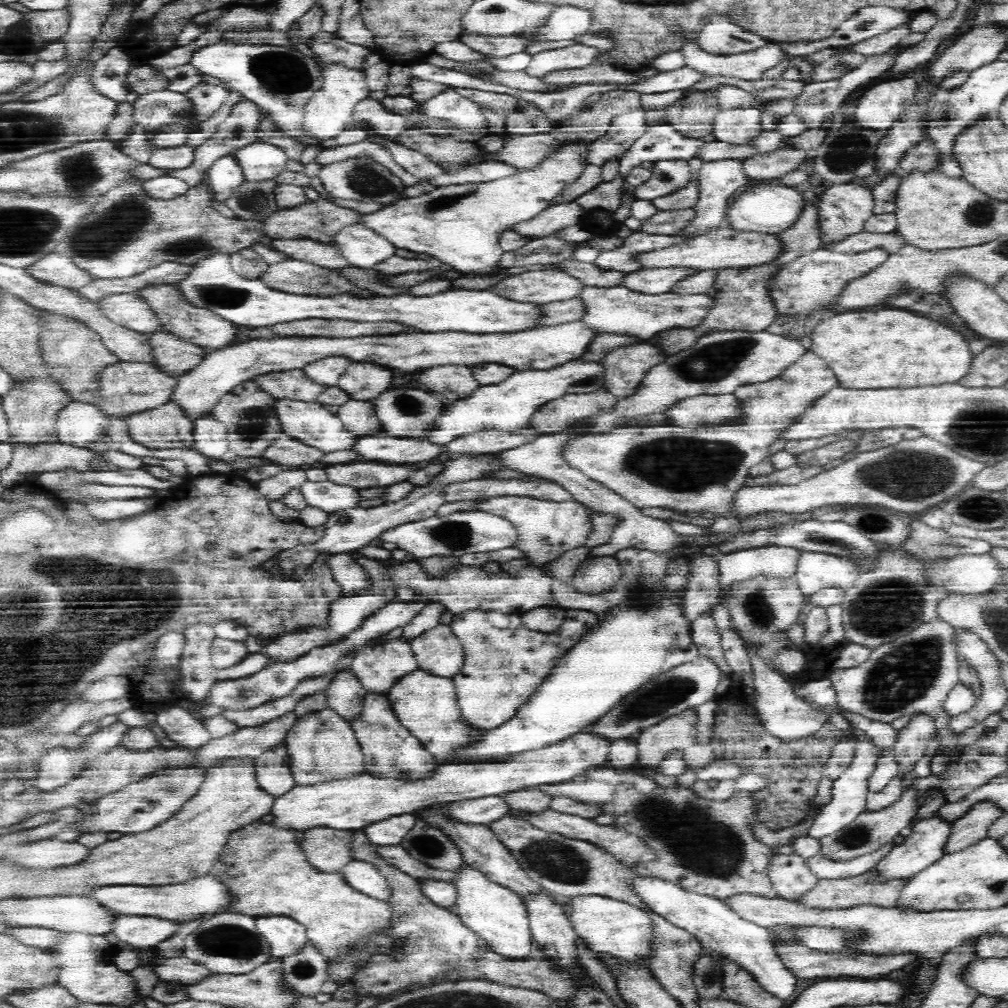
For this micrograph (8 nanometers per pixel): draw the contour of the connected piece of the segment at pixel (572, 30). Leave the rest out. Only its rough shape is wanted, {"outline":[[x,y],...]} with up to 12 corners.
{"outline":[[570,6],[550,12],[541,34],[572,39],[590,29],[590,13]]}

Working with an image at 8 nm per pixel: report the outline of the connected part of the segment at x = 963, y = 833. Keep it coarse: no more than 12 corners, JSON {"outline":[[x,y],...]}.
{"outline":[[976,804],[948,830],[942,854],[954,854],[988,838],[1003,811]]}

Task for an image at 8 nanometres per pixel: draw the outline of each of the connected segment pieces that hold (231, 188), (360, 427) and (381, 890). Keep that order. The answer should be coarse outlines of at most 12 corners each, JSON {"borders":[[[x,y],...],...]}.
{"borders":[[[230,155],[207,169],[214,202],[224,204],[243,185]],[[350,400],[338,416],[354,436],[382,428],[372,402]],[[350,859],[341,871],[354,891],[387,901],[392,891],[370,864]]]}

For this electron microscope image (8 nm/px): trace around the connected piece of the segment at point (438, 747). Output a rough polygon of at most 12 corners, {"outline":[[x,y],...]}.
{"outline":[[418,669],[387,695],[439,766],[460,763],[491,729],[465,720],[452,678]]}

